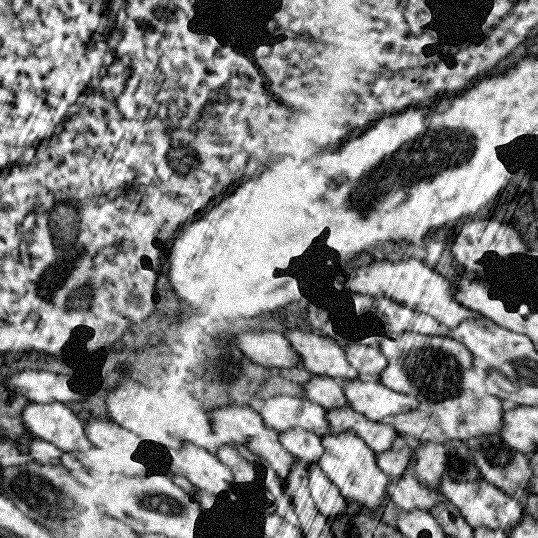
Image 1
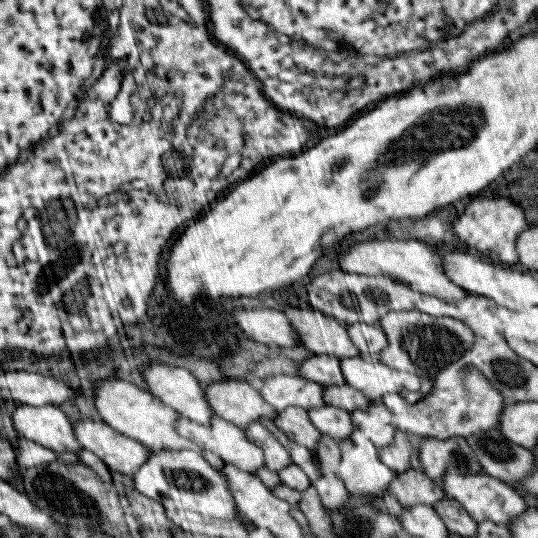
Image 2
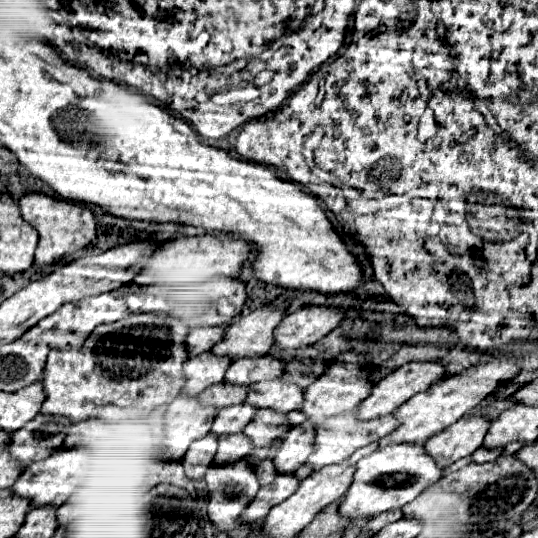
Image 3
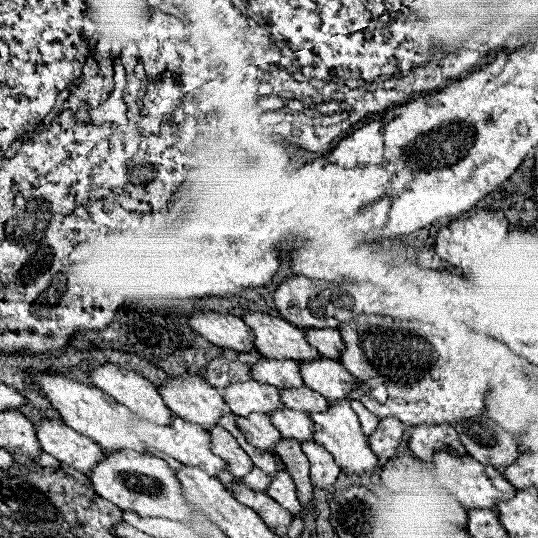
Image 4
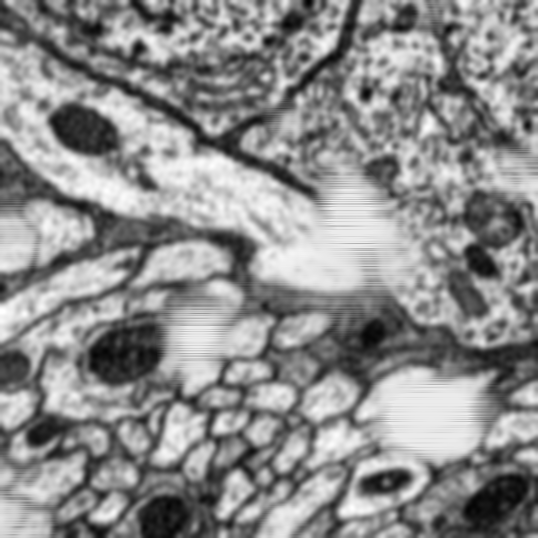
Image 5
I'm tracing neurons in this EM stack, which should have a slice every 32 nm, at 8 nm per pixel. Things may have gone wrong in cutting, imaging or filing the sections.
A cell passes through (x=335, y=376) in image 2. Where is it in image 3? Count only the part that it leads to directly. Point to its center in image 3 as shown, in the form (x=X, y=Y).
(x=243, y=372)

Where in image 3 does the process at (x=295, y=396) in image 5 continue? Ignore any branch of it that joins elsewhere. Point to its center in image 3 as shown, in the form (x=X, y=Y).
(x=284, y=397)

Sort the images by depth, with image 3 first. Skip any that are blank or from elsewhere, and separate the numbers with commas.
3, 5, 4, 2, 1

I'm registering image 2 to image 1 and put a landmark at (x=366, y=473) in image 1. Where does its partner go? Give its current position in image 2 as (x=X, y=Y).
(x=372, y=470)

